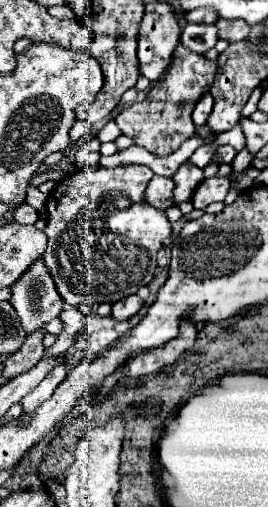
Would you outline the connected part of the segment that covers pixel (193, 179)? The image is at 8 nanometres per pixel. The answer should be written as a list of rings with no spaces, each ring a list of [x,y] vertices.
[[[184,162],[178,168],[178,172],[172,176],[172,180],[174,180],[174,196],[172,198],[174,198],[174,204],[178,206],[178,204],[192,198],[196,186],[204,180],[204,174],[202,174],[200,168]]]

